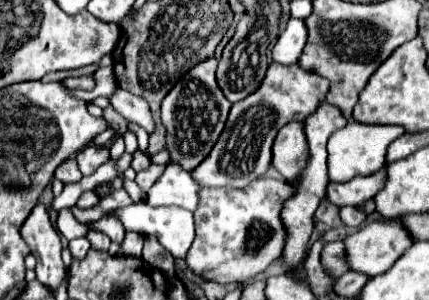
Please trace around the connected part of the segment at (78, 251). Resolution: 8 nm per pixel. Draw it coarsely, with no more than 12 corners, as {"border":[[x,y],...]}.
{"border":[[86,238],[70,240],[72,256],[80,260],[90,250]]}

